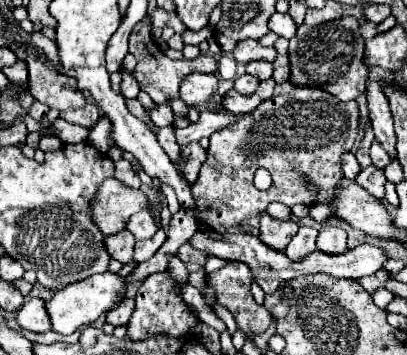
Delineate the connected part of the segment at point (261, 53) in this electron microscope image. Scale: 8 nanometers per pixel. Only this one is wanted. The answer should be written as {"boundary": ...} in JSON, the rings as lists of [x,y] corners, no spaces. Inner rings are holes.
{"boundary":[[[242,41],[234,47],[232,51],[232,57],[234,61],[238,63],[250,63],[250,61],[258,61],[258,59],[264,59],[264,61],[274,61],[276,59],[276,49],[274,47],[262,47],[258,41]]]}

